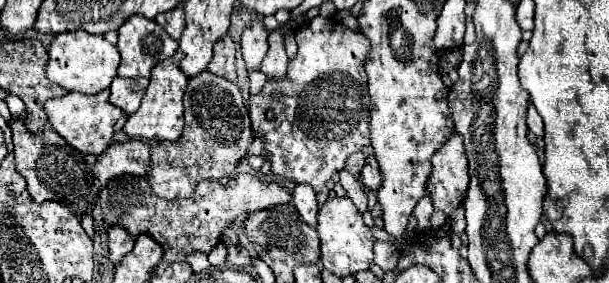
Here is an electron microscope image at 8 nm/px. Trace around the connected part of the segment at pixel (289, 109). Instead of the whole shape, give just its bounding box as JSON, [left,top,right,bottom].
[249,16,370,204]

